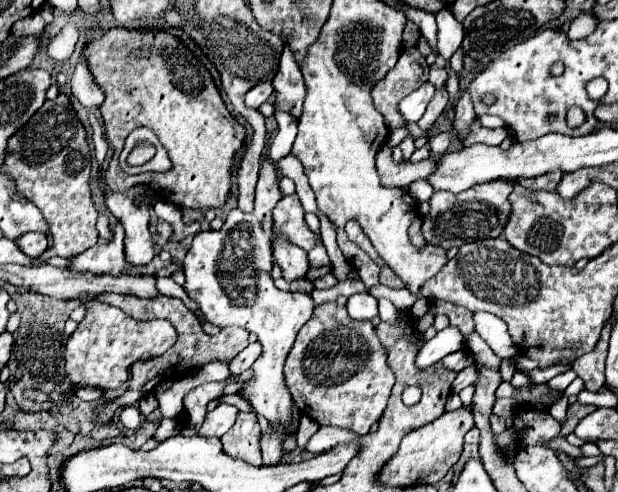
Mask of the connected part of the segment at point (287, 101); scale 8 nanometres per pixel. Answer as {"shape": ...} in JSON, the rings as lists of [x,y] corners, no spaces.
{"shape":[[[286,45],[280,57],[278,73],[272,79],[274,89],[276,89],[276,109],[278,111],[288,111],[294,117],[300,117],[302,113],[302,103],[306,97],[306,83],[302,79],[300,67]]]}

